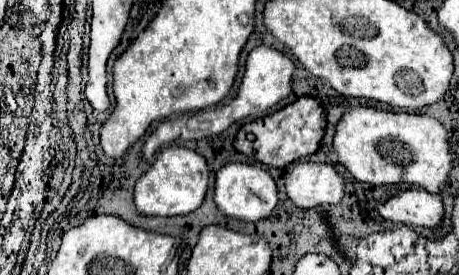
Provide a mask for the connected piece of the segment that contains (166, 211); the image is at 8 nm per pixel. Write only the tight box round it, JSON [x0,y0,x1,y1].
[134,146,208,216]

